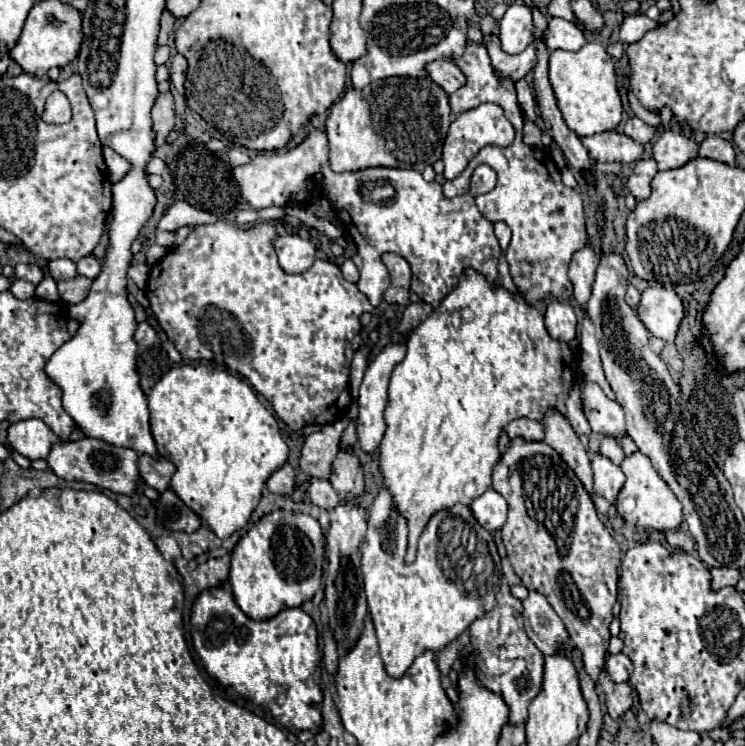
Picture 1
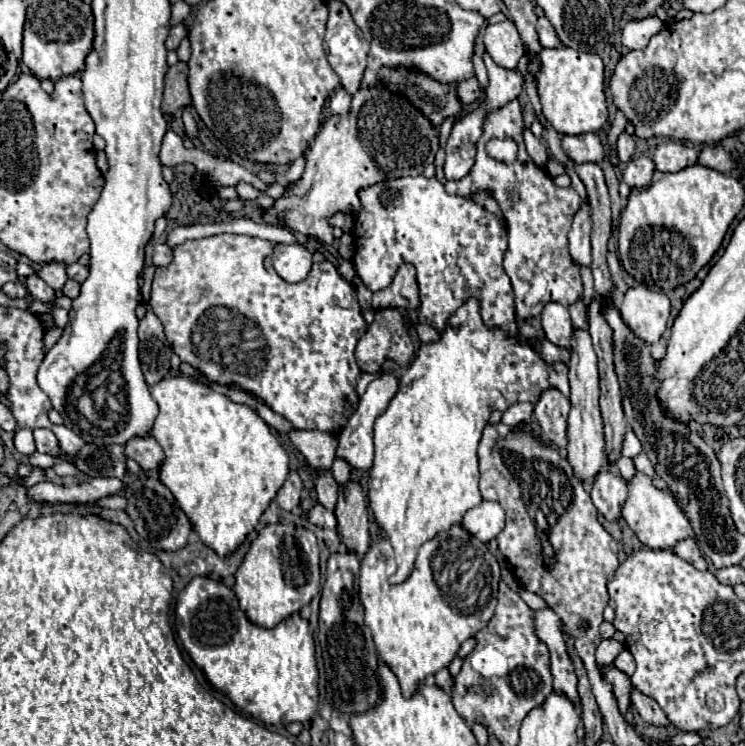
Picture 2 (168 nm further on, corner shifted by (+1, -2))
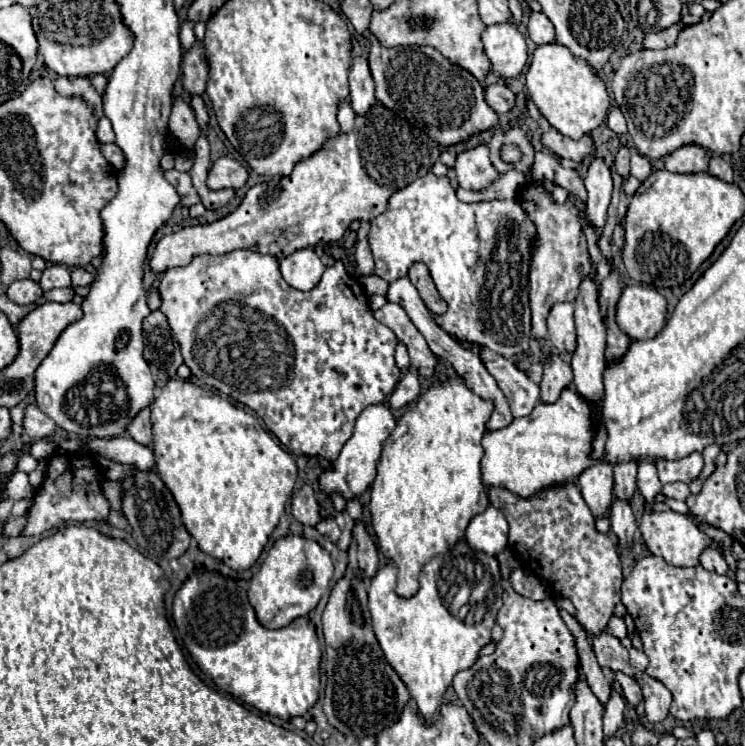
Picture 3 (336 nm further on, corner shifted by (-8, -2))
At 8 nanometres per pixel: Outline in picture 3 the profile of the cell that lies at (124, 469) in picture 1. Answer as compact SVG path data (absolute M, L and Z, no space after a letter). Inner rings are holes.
M29 404L25 408L25 418L23 418L23 428L33 440L49 438L55 432L55 422L43 414L35 404Z

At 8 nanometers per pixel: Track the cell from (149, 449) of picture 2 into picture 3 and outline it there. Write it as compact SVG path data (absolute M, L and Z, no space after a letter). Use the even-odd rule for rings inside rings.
M143 408L143 412L139 412L139 416L135 416L135 420L131 420L129 428L127 428L127 434L139 442L139 444L145 444L149 446L153 442L153 432L151 432L151 420L149 420L149 414L151 410L149 408Z

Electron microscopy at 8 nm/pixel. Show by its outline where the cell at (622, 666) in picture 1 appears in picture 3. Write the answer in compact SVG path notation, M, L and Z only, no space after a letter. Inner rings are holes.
M631 648L629 654L631 654L631 666L633 666L633 668L637 668L637 670L645 670L645 668L649 666L649 660L647 660L645 652Z

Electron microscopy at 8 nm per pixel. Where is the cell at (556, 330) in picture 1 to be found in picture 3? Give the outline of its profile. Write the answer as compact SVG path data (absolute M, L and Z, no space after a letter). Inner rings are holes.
M557 302L547 318L549 340L561 352L575 352L575 324L573 324L573 304L571 302Z

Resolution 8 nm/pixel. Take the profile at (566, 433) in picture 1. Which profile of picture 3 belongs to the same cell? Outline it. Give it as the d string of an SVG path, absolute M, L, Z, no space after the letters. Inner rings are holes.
M557 354L543 360L543 380L541 380L541 402L551 404L559 398L561 390L573 382L573 372L567 362Z

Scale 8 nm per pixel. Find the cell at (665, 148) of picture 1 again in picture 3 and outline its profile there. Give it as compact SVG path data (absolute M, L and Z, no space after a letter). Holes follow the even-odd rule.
M689 144L679 148L677 152L669 154L665 158L665 168L669 172L679 172L679 174L695 174L695 172L707 172L709 166L709 152L701 146Z

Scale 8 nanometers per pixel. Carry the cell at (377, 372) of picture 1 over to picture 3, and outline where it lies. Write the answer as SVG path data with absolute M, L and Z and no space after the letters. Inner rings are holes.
M375 404L375 406L365 408L361 412L361 416L357 418L353 436L343 444L339 456L331 462L331 468L323 470L323 474L319 476L321 492L327 494L327 496L341 494L345 500L361 496L375 480L375 472L377 472L377 462L379 462L379 456L381 456L383 440L387 440L387 436L393 430L395 430L395 418L393 418L393 414L391 414L391 410L387 406Z

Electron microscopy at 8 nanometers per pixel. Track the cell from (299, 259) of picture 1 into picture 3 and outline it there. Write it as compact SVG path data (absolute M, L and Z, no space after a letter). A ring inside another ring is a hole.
M311 248L297 250L291 256L281 260L281 274L287 280L287 284L303 292L319 284L323 270L325 270L323 262Z

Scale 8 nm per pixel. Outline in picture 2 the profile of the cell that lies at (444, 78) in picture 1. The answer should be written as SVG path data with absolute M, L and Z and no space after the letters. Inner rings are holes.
M476 78L458 82L456 92L458 92L458 100L460 100L464 106L480 100L480 86L478 86L478 80L476 80Z

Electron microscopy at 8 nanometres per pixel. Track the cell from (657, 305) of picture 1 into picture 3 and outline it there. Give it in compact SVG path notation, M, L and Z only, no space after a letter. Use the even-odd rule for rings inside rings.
M647 284L623 286L617 304L617 324L631 340L653 338L667 322L665 298Z

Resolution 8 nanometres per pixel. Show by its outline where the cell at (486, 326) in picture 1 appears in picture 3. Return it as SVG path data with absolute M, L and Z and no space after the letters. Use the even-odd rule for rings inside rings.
M461 376L447 378L431 386L385 440L369 510L379 548L399 570L395 592L403 598L419 590L417 576L427 560L463 540L469 520L489 504L481 482L481 436L491 412L493 404L475 396Z

